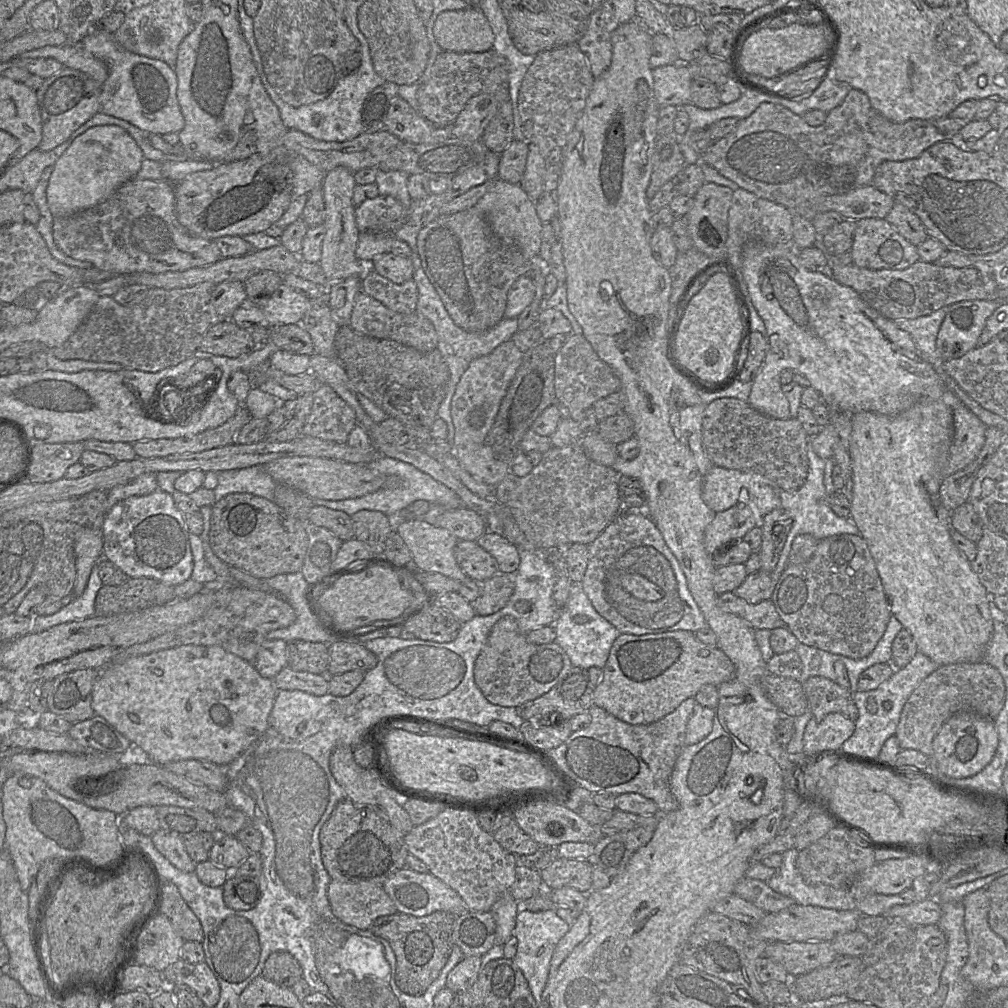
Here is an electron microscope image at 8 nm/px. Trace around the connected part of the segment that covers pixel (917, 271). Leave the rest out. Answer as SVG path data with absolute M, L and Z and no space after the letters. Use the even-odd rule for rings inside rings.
M917 261L904 270L870 270L854 264L834 264L832 269L838 283L852 288L870 308L892 321L926 316L961 301L995 300L994 293L986 293L981 275L973 267L941 267Z

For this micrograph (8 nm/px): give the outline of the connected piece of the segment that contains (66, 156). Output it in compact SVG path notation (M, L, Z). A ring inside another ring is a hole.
M114 125L94 126L75 138L53 165L46 189L54 218L68 217L107 200L119 187L134 179L144 155L134 139Z

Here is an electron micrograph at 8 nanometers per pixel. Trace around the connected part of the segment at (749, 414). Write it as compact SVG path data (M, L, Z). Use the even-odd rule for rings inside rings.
M737 398L716 399L707 405L704 411L702 442L705 452L714 466L759 473L787 492L798 491L807 479L809 439L810 437L797 417L786 420L771 418Z

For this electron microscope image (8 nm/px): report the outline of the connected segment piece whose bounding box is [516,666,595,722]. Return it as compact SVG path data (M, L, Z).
M573 666L570 671L547 693L527 701L516 707L516 713L528 721L568 721L580 713L588 713L592 704L592 694L595 686L592 684L588 670Z

